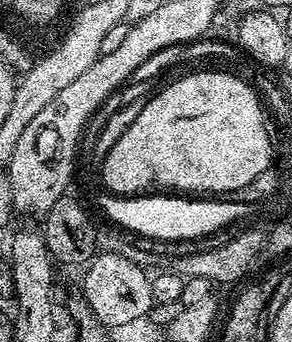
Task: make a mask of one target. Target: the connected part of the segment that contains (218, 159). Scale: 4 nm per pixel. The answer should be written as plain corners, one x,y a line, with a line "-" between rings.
212,68
212,70
201,70
198,72
190,72
186,82
169,82
158,92
156,98
149,98
145,103
145,107
136,117
135,122
117,140
110,151
105,154
103,161
100,163
104,169
104,175
100,181
113,194
118,196
140,195
142,192
152,191
152,186
166,186
164,188
169,192
193,192
189,190
202,190
200,192
205,196
226,196
232,190
243,189
250,184
260,173
269,169
265,164
265,154
268,153
265,144
264,132
264,116
262,114
262,99
252,85
249,86
243,80
244,77
236,74
227,74
224,70

